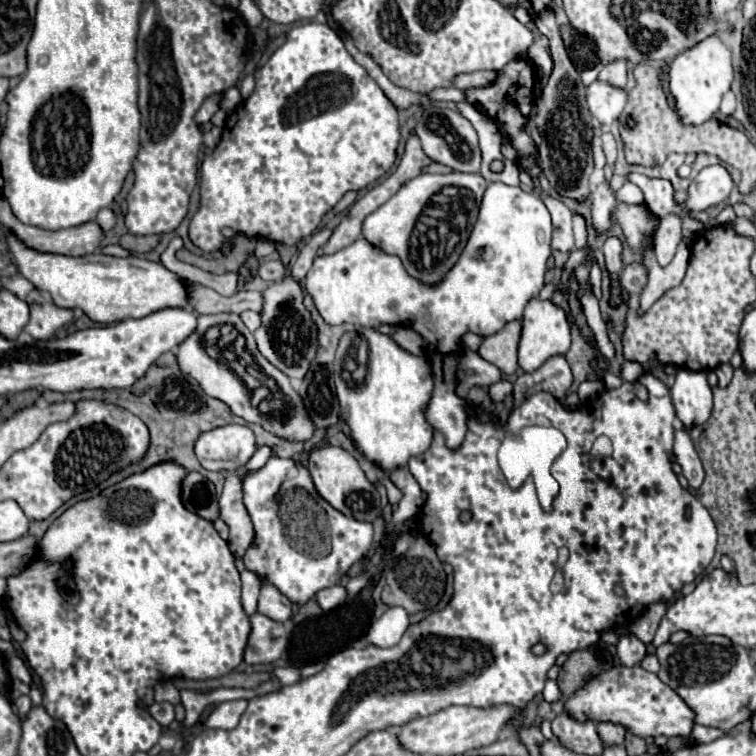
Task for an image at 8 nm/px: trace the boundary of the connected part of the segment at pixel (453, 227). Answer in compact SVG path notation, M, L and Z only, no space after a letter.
M421 173L363 223L363 235L385 253L397 255L411 277L423 283L437 283L461 255L469 233L477 221L481 197L487 181L479 173Z

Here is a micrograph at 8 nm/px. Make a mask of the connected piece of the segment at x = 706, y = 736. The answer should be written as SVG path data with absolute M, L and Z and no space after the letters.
M695 725L693 731L691 731L691 739L698 744L711 743L711 741L715 741L715 739L719 739L723 735L725 735L723 731L703 725Z

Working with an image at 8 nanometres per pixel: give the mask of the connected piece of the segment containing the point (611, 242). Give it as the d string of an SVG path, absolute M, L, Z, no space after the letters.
M607 237L605 245L603 245L603 253L605 253L605 261L607 261L607 269L609 273L617 275L617 271L621 269L621 251L623 251L623 243L619 237Z

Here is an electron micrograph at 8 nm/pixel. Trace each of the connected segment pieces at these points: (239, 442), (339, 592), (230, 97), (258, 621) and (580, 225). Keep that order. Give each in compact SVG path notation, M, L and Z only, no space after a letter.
M225 425L195 441L195 455L207 471L231 471L249 461L255 451L255 435L249 427Z
M335 585L335 587L329 587L329 589L321 589L317 595L315 595L315 601L319 603L319 607L323 611L331 611L333 607L341 605L345 599L345 589Z
M229 87L229 89L227 89L227 93L225 93L225 99L221 101L221 107L223 107L223 109L233 111L233 109L239 105L239 101L241 101L239 89L237 89L237 87Z
M255 613L251 619L251 633L245 649L245 663L273 663L281 657L289 637L283 623L269 619L263 613Z
M579 213L573 215L573 231L575 231L575 245L585 247L585 243L587 243L587 225L585 225L585 217L579 215Z

